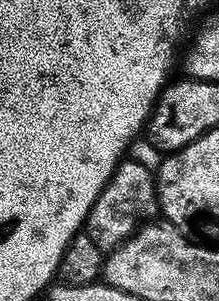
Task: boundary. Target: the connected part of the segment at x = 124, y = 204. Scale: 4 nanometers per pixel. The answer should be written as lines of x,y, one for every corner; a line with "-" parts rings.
123,158
117,163
117,169
103,186
95,206
91,206
85,219
83,231
91,238
91,242
95,242
95,246
99,246
101,252
108,254
117,249
124,240
131,238
131,234
137,231
141,225
150,223
158,215
158,212
159,205
154,173
149,172
147,166
139,166
139,162
135,162
132,158

